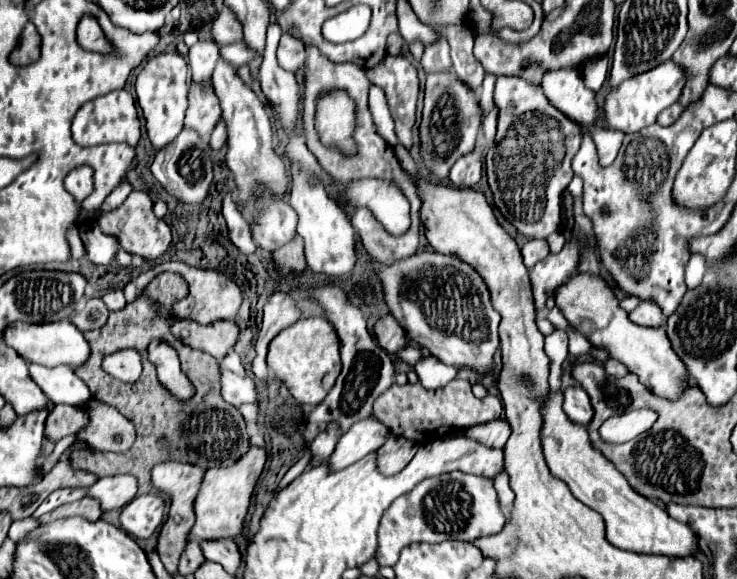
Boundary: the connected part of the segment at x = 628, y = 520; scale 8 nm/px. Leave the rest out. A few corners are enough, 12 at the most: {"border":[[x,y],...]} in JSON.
{"border":[[544,406],[550,472],[606,522],[614,546],[676,558],[700,552],[690,526],[636,494],[570,422]]}

